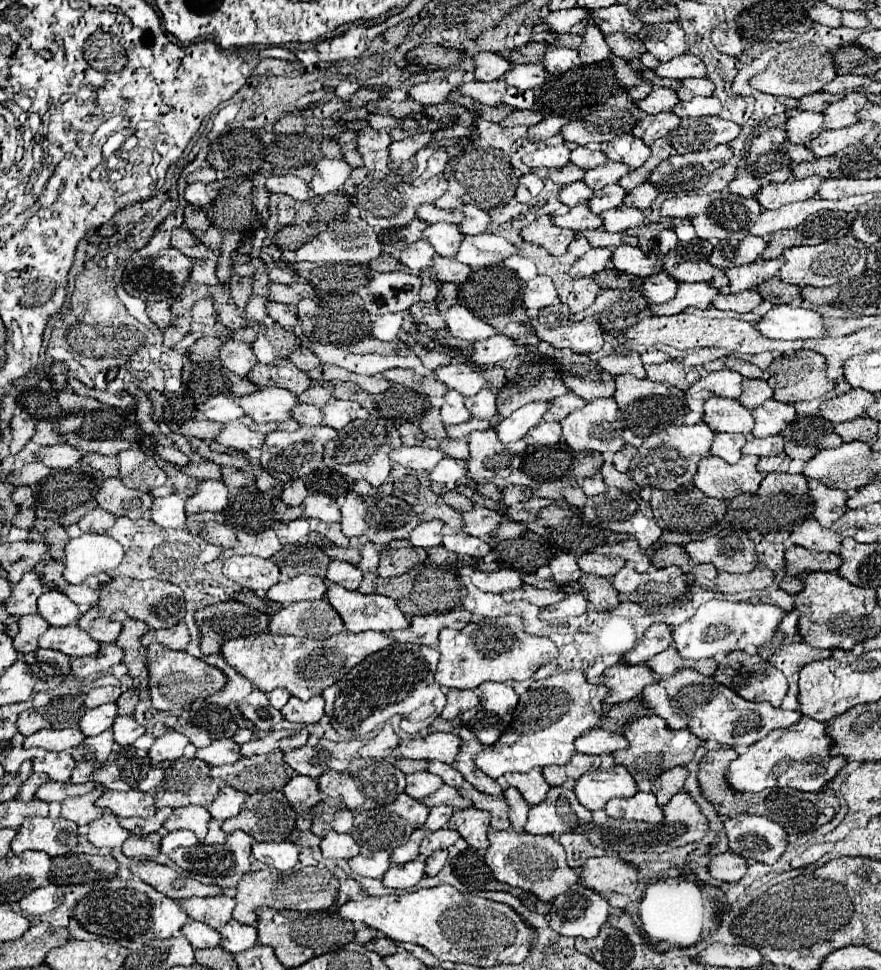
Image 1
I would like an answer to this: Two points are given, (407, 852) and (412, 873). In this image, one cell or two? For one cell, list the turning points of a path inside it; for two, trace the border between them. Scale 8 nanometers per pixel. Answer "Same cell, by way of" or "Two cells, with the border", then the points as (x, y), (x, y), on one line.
Two cells, with the border (391, 862), (404, 864), (408, 863), (408, 861), (414, 861), (414, 859), (421, 857)

